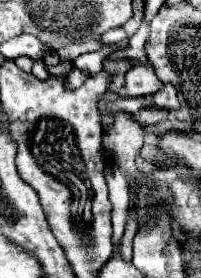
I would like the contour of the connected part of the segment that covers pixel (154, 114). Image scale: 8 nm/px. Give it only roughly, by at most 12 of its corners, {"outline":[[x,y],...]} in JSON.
{"outline":[[154,106],[133,113],[142,124],[151,125],[167,119],[169,111]]}

